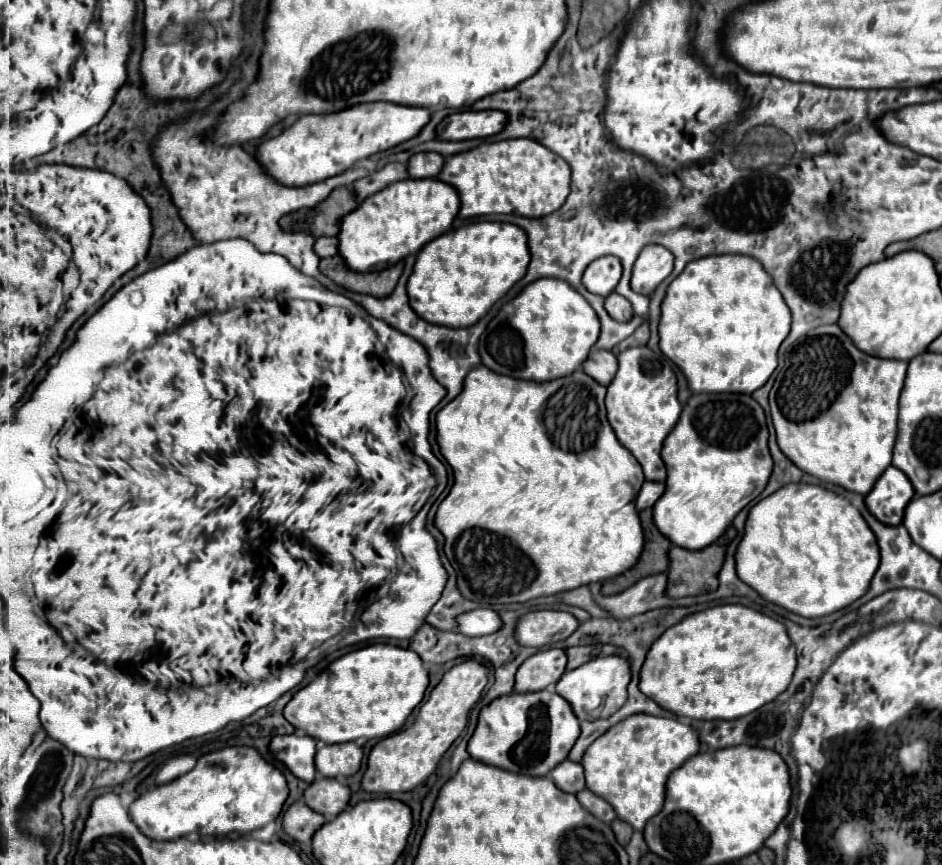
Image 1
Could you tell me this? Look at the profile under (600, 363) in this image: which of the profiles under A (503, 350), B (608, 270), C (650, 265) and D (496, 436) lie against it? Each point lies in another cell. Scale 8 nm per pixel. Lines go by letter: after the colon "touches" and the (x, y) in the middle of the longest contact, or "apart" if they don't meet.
A: touches (587, 357)
B: apart
C: apart
D: touches (593, 378)

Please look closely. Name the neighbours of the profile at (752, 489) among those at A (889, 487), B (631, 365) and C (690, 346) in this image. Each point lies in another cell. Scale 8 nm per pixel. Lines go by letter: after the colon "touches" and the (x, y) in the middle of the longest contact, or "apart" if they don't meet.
A: apart
B: touches (662, 444)
C: touches (723, 392)

